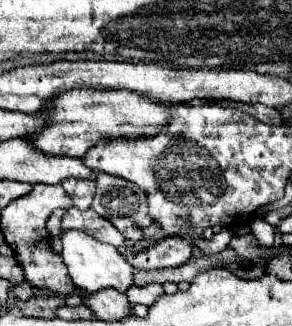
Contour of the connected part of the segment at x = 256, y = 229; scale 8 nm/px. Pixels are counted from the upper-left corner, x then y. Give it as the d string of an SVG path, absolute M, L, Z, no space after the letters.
M253 220L251 224L251 232L255 236L255 240L259 244L263 244L263 248L271 248L273 246L273 236L275 236L275 230L271 224L267 224L265 220Z

